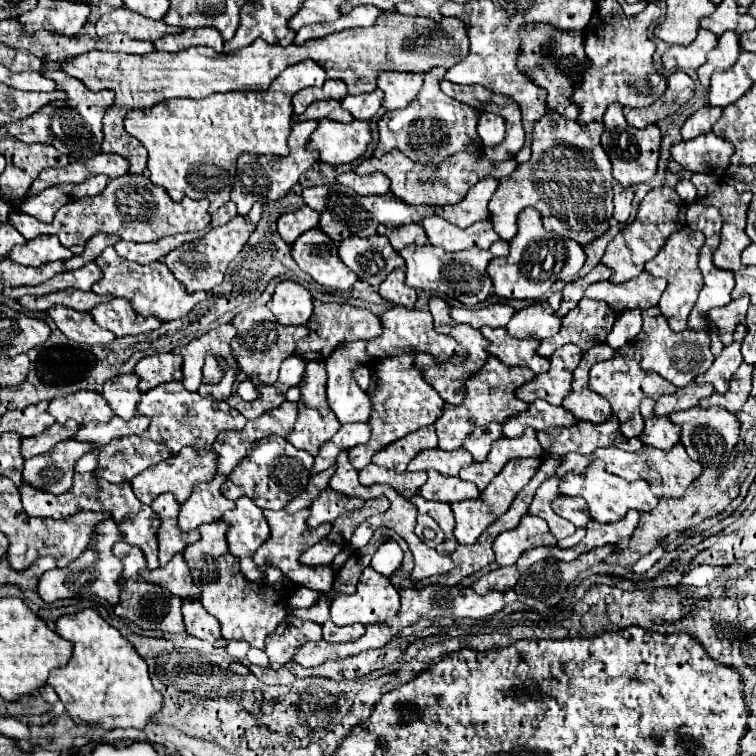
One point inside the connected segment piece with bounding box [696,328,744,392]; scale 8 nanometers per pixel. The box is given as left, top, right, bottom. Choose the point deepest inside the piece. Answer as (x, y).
(727, 363)

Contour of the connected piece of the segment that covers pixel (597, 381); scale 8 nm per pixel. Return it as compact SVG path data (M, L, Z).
M626 344L624 348L616 350L616 356L612 360L598 362L590 370L590 388L612 404L612 414L618 418L620 430L628 438L642 434L642 416L638 410L642 398L650 396L656 400L662 394L674 394L678 390L674 384L670 384L666 378L662 378L654 370L642 370L640 360L642 360L640 350L634 344Z

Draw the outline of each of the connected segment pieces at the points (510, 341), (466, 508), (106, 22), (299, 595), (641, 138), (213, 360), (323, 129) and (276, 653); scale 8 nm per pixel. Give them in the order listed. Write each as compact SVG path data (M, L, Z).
M482 328L486 340L490 340L490 354L508 366L528 366L536 374L546 372L550 366L548 358L542 358L536 350L538 338L512 338L504 328Z
M522 458L518 462L508 462L506 468L482 492L482 498L454 502L452 512L454 512L454 518L456 518L456 528L454 528L456 540L460 544L474 544L480 538L480 534L510 508L518 490L522 490L530 482L530 478L536 474L538 468L540 468L540 458Z
M116 8L116 10L100 16L96 22L96 34L98 36L108 36L112 32L122 32L134 40L154 42L166 34L180 32L180 28L172 28L172 26L164 24L162 20L142 18L140 14L136 14L128 8Z
M300 586L300 588L294 590L294 594L292 594L292 598L290 598L288 604L290 604L292 608L308 608L310 604L316 604L316 598L318 598L318 596L320 596L318 592Z
M612 104L606 114L604 114L604 134L602 134L602 148L606 150L610 162L612 162L612 174L622 186L634 186L648 182L658 168L658 158L660 158L660 130L658 126L648 126L648 128L634 128L626 122L622 114L622 106Z
M207 354L203 369L203 383L216 384L222 379L223 373L224 370L217 358L211 354Z
M352 120L350 124L318 122L318 128L310 134L306 148L320 154L320 162L344 164L358 160L370 144L368 122Z
M288 616L276 628L276 632L272 632L272 640L266 640L266 654L270 658L268 668L282 668L294 658L294 650L310 640L322 640L322 626L316 622L302 622L294 616Z

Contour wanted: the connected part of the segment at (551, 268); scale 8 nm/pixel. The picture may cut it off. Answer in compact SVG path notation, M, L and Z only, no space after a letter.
M524 208L518 216L518 232L510 240L510 254L496 258L488 266L496 294L508 300L538 300L560 278L572 278L584 266L586 254L572 238L562 238L542 226L542 214L536 208Z

